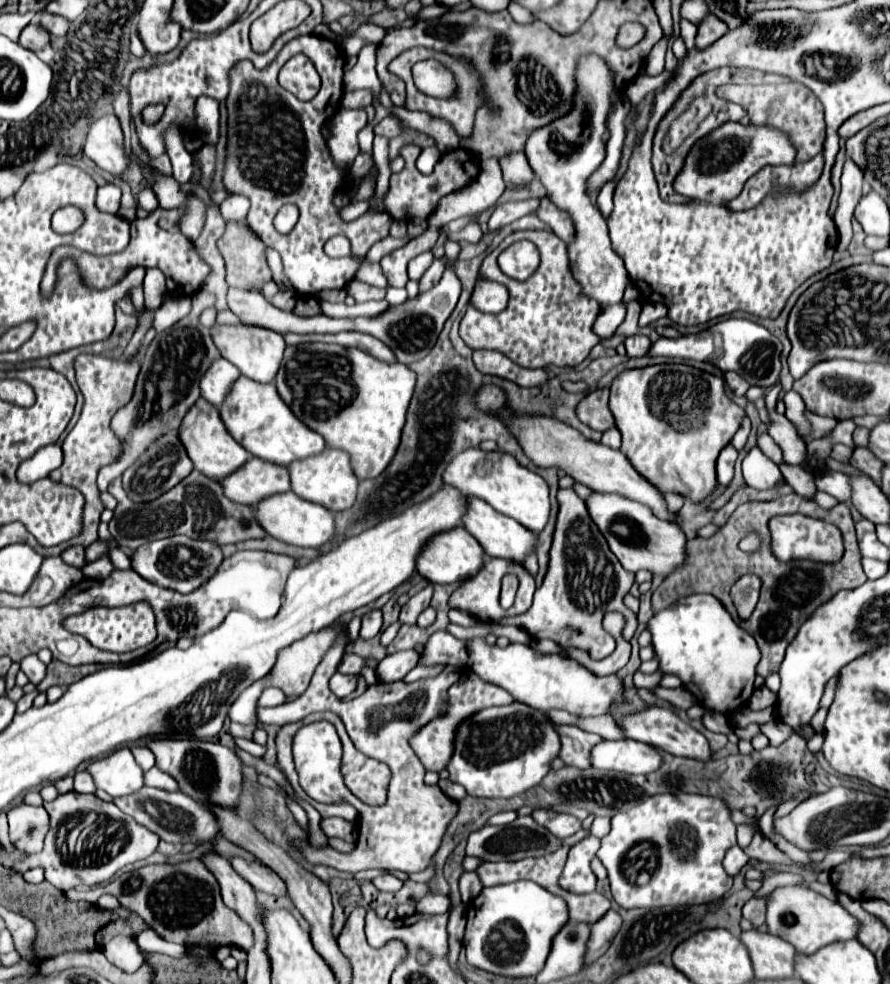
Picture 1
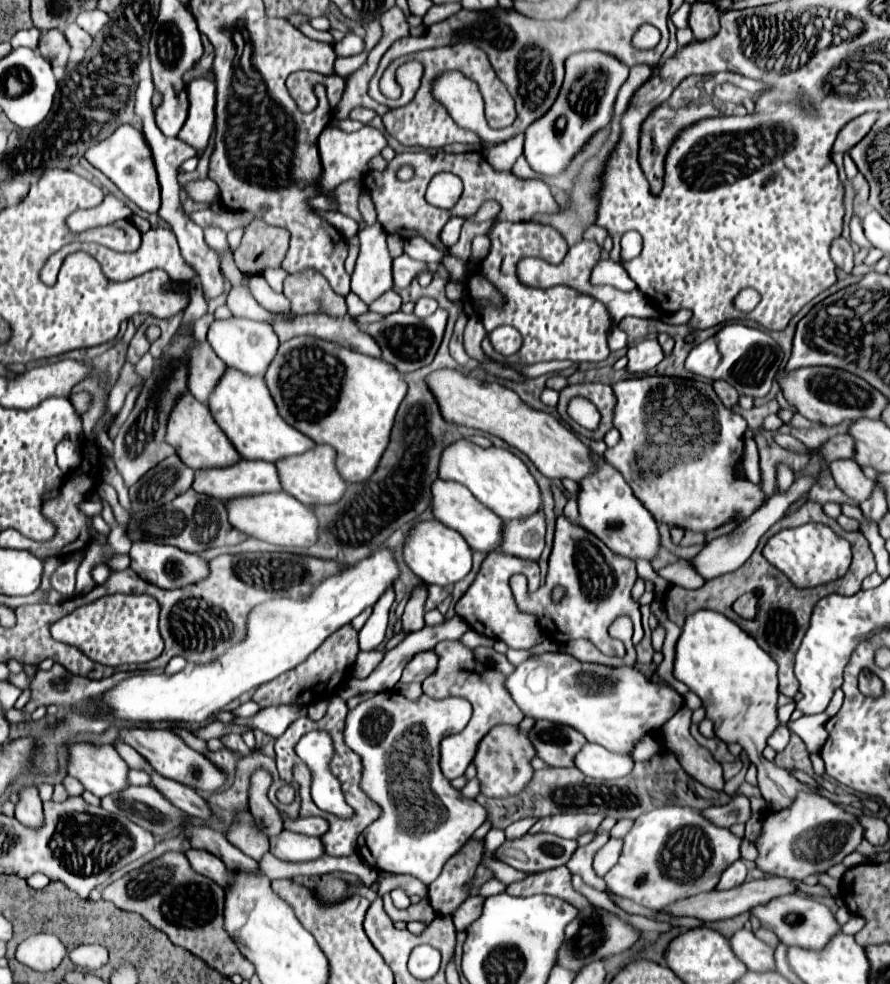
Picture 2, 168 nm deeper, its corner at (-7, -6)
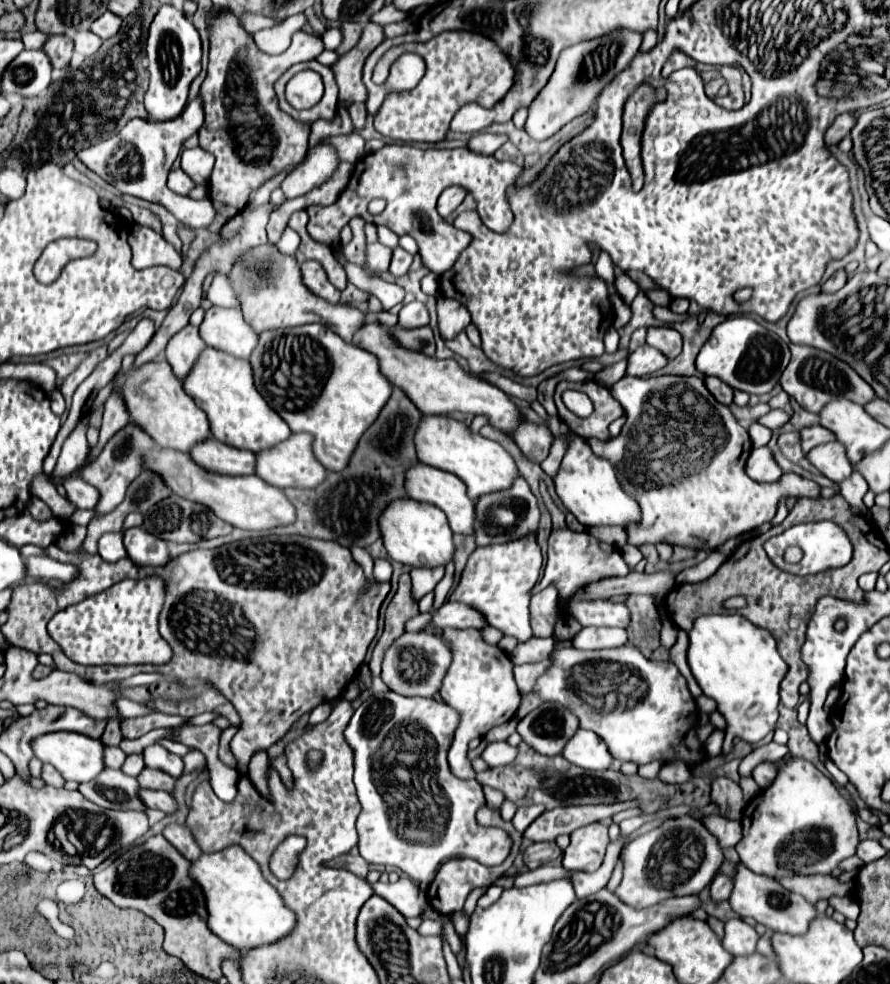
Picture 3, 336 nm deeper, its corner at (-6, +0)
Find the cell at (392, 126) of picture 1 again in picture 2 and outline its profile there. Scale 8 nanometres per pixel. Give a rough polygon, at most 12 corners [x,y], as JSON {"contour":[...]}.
{"contour":[[380,131],[320,133],[320,195],[362,179],[386,147]]}

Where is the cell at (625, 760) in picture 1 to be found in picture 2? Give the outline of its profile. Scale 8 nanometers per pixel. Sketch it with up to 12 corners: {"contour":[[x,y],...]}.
{"contour":[[586,743],[574,765],[588,777],[620,779],[630,755]]}

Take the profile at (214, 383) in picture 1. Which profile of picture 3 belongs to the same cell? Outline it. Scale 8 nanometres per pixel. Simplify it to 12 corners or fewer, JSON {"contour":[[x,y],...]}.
{"contour":[[183,327],[165,349],[181,381],[191,373],[203,343],[199,329]]}

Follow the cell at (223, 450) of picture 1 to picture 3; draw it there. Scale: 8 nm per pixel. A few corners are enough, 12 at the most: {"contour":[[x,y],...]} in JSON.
{"contour":[[165,359],[121,375],[131,421],[189,453],[207,415]]}

